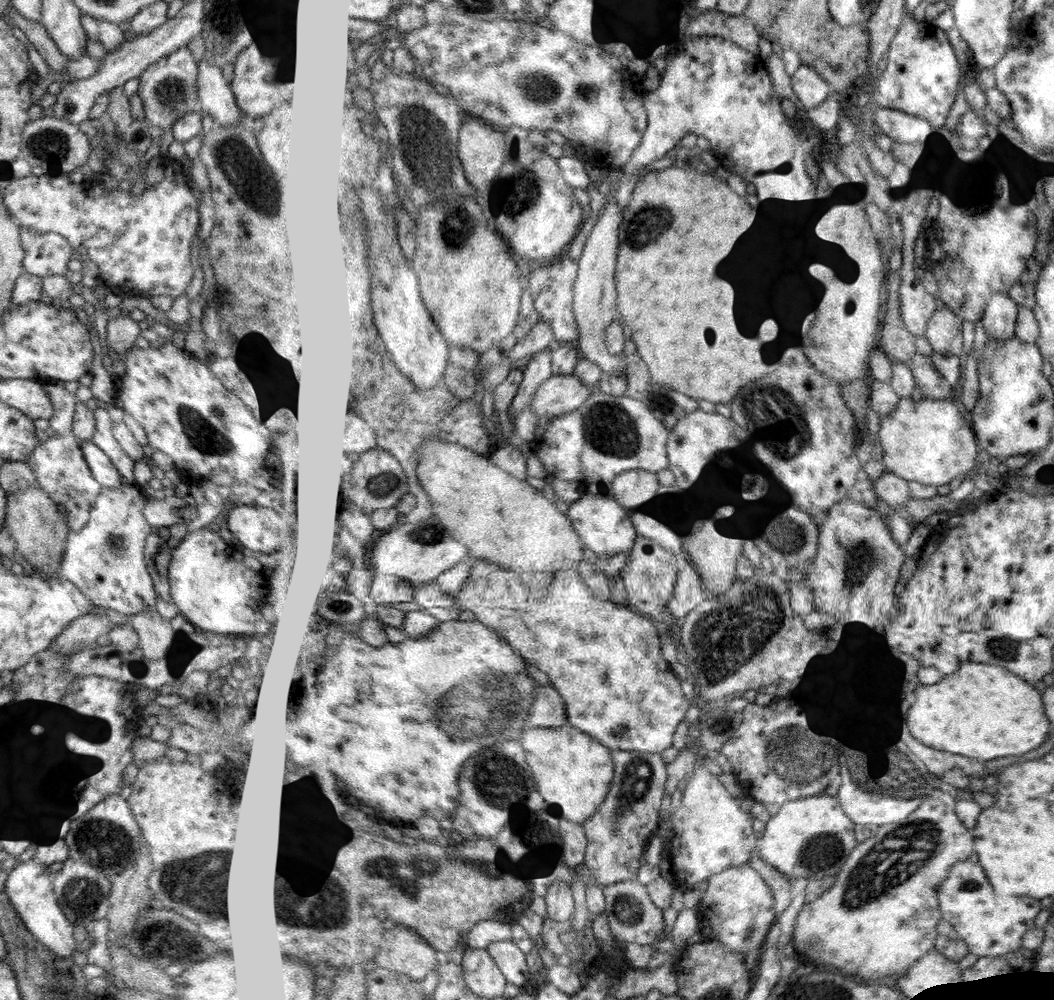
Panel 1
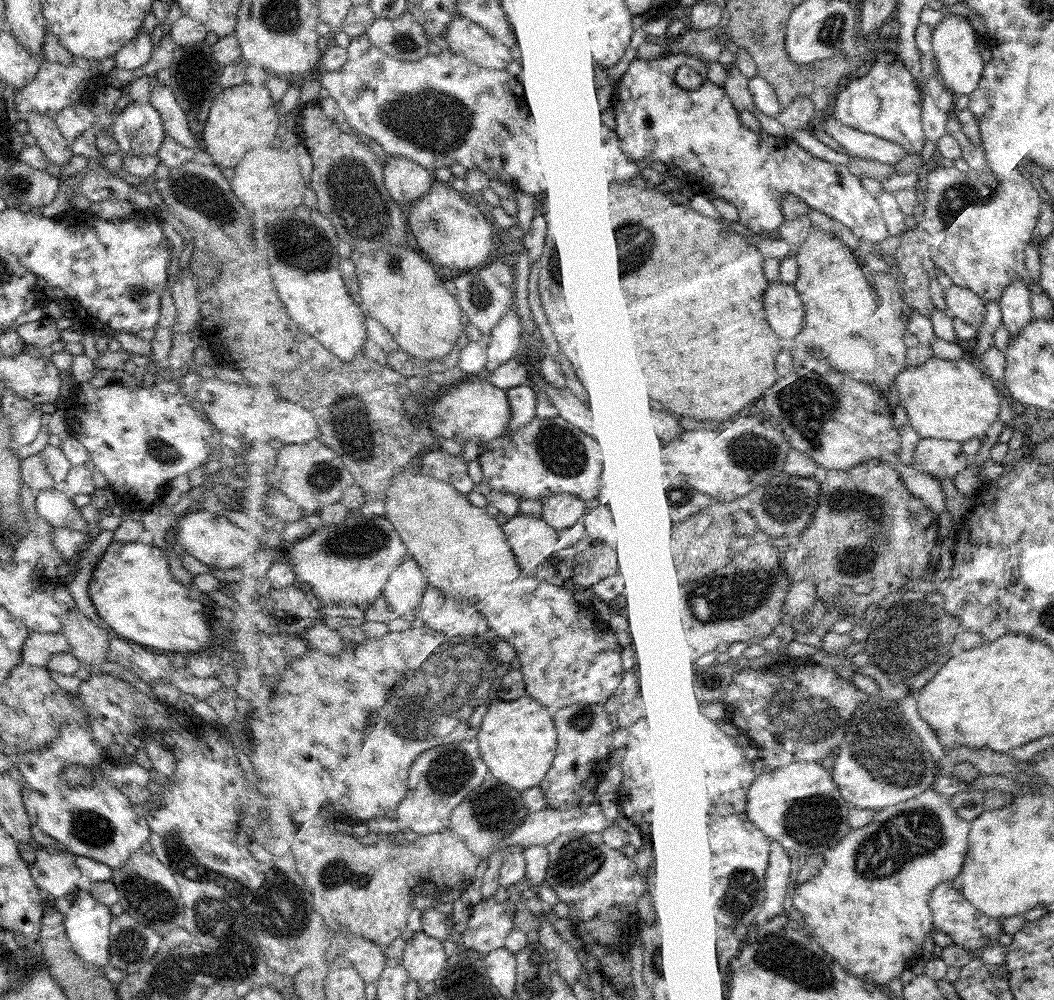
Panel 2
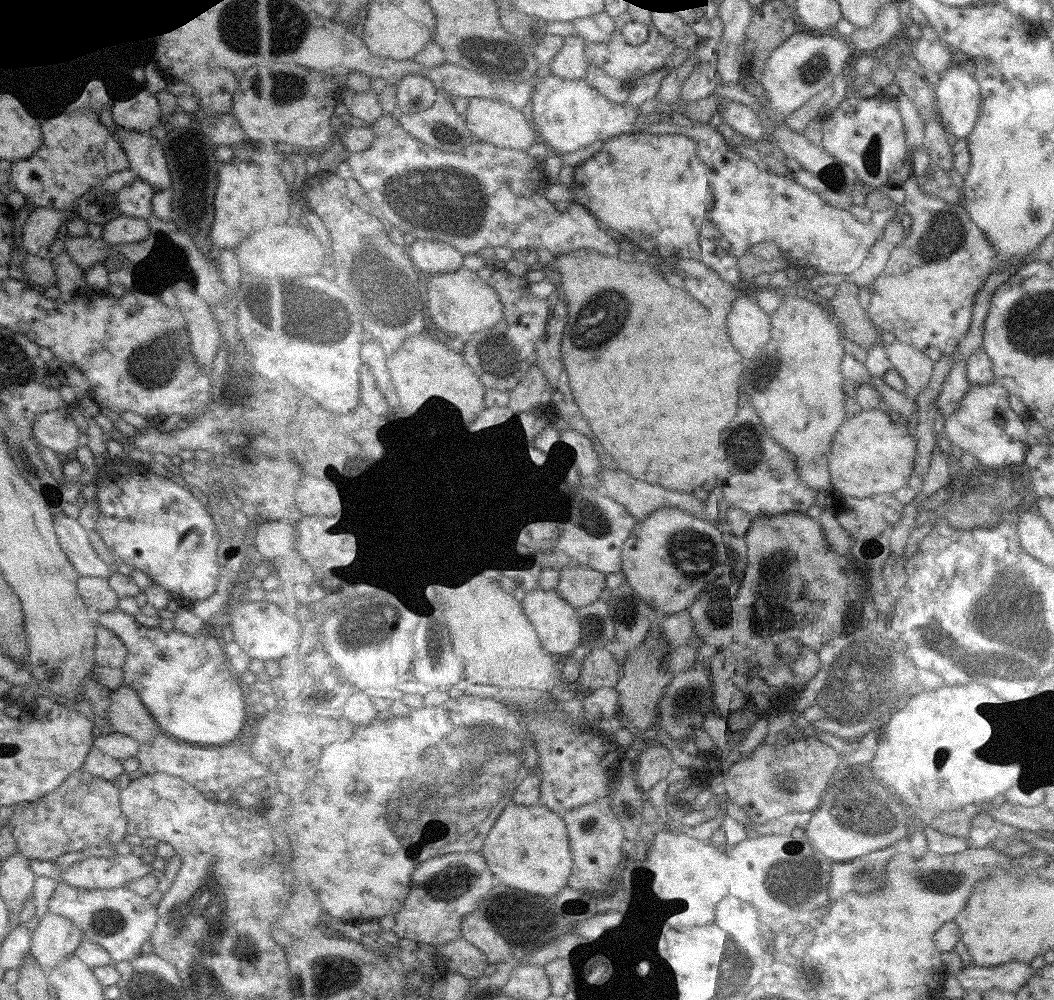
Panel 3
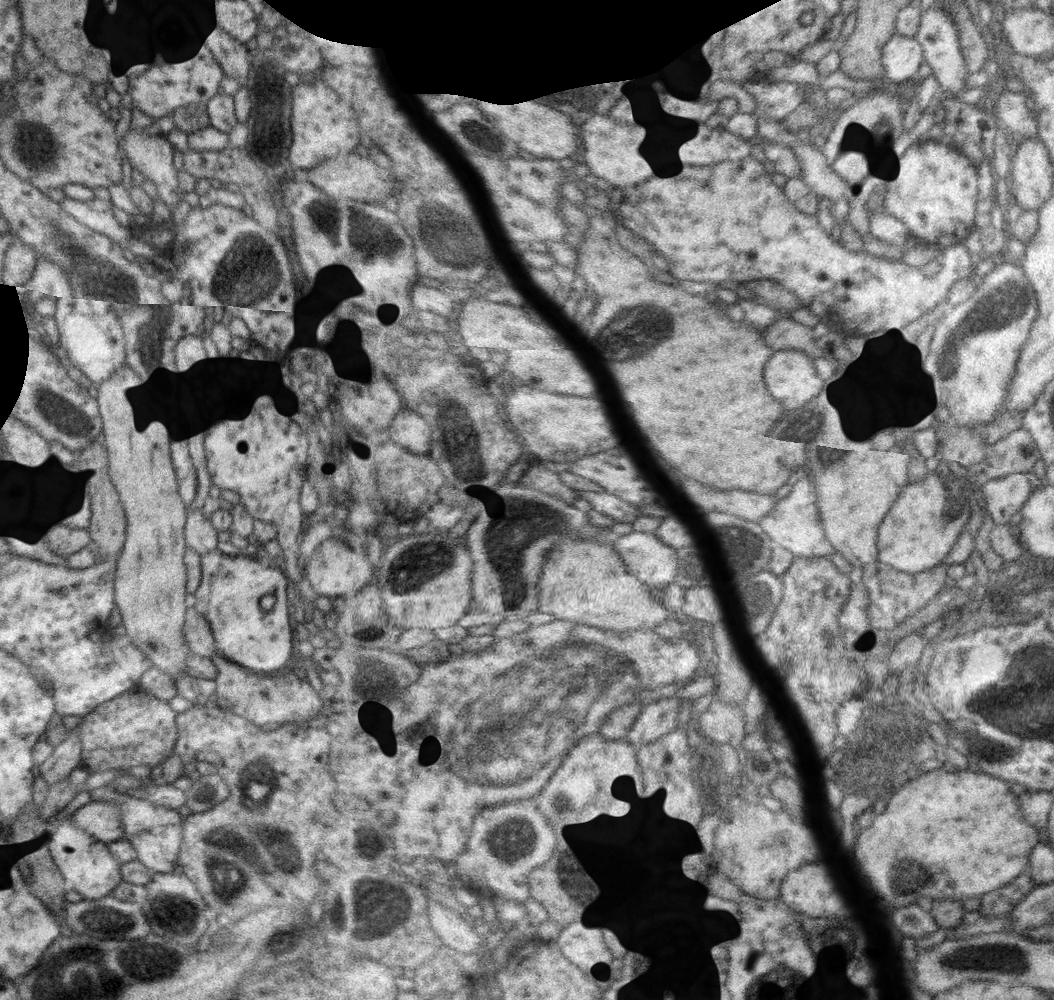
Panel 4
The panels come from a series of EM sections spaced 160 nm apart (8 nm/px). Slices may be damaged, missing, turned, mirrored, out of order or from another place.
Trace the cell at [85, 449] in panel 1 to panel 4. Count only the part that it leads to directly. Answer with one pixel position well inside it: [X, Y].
[230, 592]

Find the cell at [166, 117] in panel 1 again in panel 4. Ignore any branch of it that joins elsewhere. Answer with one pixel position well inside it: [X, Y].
[221, 113]

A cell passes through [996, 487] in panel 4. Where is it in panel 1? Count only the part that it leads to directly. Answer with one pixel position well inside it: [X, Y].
[1000, 322]

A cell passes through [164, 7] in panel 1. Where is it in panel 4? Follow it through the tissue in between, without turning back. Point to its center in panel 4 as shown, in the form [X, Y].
[236, 18]

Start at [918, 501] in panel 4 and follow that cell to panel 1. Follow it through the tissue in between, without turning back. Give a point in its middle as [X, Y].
[931, 443]

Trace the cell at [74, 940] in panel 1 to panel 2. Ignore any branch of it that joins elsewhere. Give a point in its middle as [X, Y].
[87, 926]

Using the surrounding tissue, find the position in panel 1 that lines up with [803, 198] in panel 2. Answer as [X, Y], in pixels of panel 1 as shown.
[823, 181]

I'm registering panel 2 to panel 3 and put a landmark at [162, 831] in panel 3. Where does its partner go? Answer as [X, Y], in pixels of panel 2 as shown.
[128, 733]

